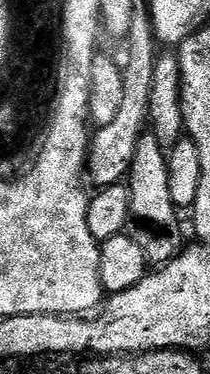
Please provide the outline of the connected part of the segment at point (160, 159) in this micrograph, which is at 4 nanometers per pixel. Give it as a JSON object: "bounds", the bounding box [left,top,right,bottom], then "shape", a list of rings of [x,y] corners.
{"bounds":[125,132,184,268],"shape":[[[144,132],[137,144],[137,152],[133,152],[131,173],[127,175],[125,184],[129,188],[129,204],[131,205],[131,222],[133,237],[143,250],[144,256],[152,267],[161,268],[166,262],[172,262],[184,249],[183,226],[179,223],[177,208],[173,204],[173,195],[169,193],[169,164],[167,150],[154,134]]]}

